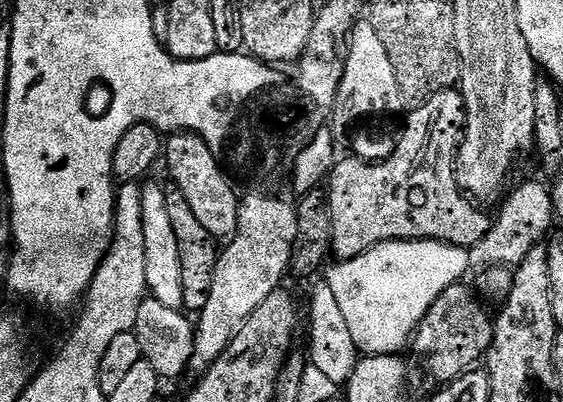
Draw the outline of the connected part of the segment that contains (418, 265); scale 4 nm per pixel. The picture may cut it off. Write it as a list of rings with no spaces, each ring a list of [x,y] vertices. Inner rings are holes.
[[[384,241],[354,259],[336,263],[332,270],[329,268],[326,279],[338,299],[339,310],[350,327],[351,338],[354,339],[359,352],[370,357],[387,353],[399,354],[400,348],[407,341],[409,344],[413,340],[426,311],[434,307],[438,295],[442,295],[446,287],[465,280],[468,253],[465,246],[452,245],[449,241]]]

